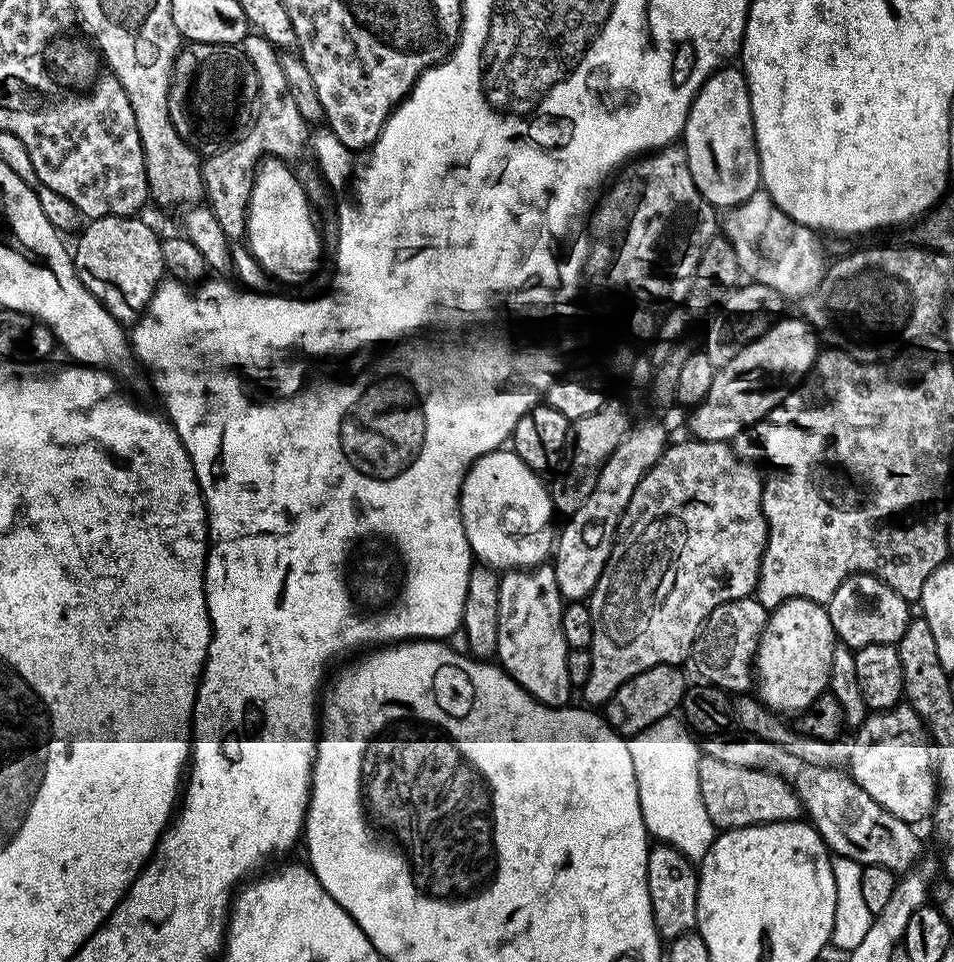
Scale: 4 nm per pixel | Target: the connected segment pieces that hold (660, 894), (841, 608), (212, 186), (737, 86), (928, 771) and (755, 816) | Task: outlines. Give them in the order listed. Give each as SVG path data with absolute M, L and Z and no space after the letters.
M653 843L648 849L646 862L646 886L650 890L650 910L654 914L654 926L661 941L671 942L682 934L693 931L698 918L698 868L669 844Z
M857 574L848 576L834 590L827 602L828 617L836 631L837 641L853 650L871 644L899 645L906 634L906 626L910 619L909 601L904 600L888 584L884 584L876 576Z
M250 34L242 42L244 53L258 74L260 98L258 111L247 132L232 141L223 150L216 150L212 157L203 161L204 190L206 204L211 208L214 218L222 226L223 233L229 241L239 241L245 235L245 220L248 203L251 200L253 175L265 157L276 157L287 162L296 162L308 148L309 121L298 114L290 90L286 86L286 77L282 74L281 53L277 45L272 44L265 36Z
M732 67L712 73L701 86L692 99L682 133L694 186L717 210L736 208L762 188L748 80L739 67Z
M901 702L894 708L887 708L884 712L872 712L864 720L864 725L860 728L855 729L854 735L856 736L852 740L852 748L850 744L850 751L846 756L846 764L850 769L850 775L853 780L855 780L858 786L862 786L862 790L866 790L866 794L870 794L870 798L874 798L874 802L878 802L878 806L882 806L890 814L894 814L894 818L898 818L902 822L913 826L919 826L924 819L931 817L933 815L936 806L936 770L934 767L934 748L930 743L930 737L928 734L928 729L924 727L924 723L920 720L920 715L918 715L909 704L906 702Z
M701 755L698 762L698 790L702 794L702 806L706 806L706 814L710 814L710 822L717 830L786 822L802 816L800 799L783 776L757 768L729 766L706 755Z

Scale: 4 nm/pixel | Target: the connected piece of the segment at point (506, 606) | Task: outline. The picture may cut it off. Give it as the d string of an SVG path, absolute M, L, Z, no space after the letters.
M551 563L527 570L508 570L500 576L498 590L498 650L495 659L501 668L540 704L563 708L574 692L566 674L569 647L562 634L564 595L558 590L556 569Z

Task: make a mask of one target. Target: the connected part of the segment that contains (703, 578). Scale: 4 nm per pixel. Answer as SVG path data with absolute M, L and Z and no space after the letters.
M689 439L689 444L676 444L665 448L664 453L654 462L652 469L645 474L642 482L634 490L630 502L626 506L624 516L616 531L616 541L612 547L610 558L602 570L602 578L598 578L598 586L594 586L591 596L586 603L592 621L594 622L594 634L592 635L592 665L590 666L590 678L582 686L584 692L583 703L588 706L603 706L608 699L634 674L642 674L642 670L653 668L659 664L683 665L684 659L691 657L694 652L694 645L700 635L700 629L704 627L707 620L719 604L725 604L731 600L741 600L752 596L756 590L756 584L760 581L760 563L764 547L768 541L768 524L764 520L764 512L761 510L762 494L764 493L764 480L762 472L759 472L747 459L741 458L735 451L731 452L727 443L718 440L697 440Z

